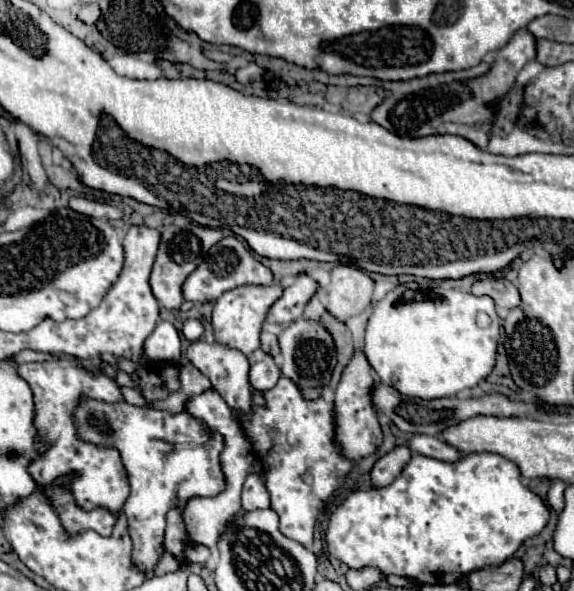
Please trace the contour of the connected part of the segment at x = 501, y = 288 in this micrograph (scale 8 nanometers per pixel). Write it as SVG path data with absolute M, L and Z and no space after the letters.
M488 276L482 280L476 280L472 286L472 294L474 296L484 296L488 294L498 306L502 308L514 308L520 304L520 294L518 288L508 282L506 278L496 278L496 276Z

